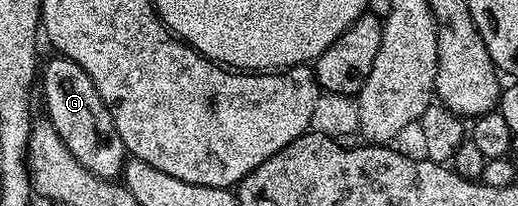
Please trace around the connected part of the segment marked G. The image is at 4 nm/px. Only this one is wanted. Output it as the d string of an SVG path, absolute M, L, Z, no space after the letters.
M60 54L52 58L54 60L46 64L44 61L39 72L39 92L45 95L44 115L66 143L67 150L87 171L101 180L116 181L127 163L127 153L123 138L119 138L119 130L115 130L109 107L103 98L99 98L99 90L95 90L95 82L91 82L83 66Z

